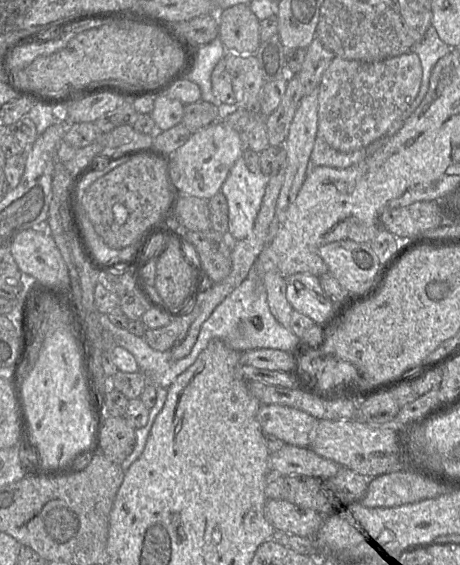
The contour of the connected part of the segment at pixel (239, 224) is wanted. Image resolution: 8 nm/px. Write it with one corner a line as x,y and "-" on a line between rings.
243,156
238,158
225,179
221,192
228,203
228,232
238,241
246,238
253,230
255,219
261,207
269,177
254,174
247,168

